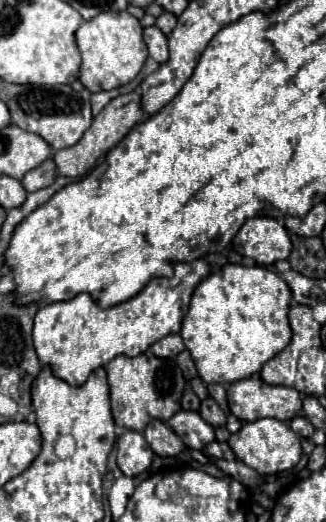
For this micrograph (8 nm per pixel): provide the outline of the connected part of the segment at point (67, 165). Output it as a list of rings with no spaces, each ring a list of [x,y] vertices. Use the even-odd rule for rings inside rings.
[[[131,91],[131,93],[125,93],[125,95],[119,95],[115,97],[91,123],[91,127],[83,133],[81,141],[77,141],[77,145],[73,147],[67,147],[67,149],[61,149],[55,153],[55,165],[57,165],[57,171],[59,175],[67,175],[67,177],[83,177],[93,165],[95,161],[105,155],[113,145],[117,145],[131,129],[133,125],[137,125],[141,119],[145,117],[143,113],[143,107],[141,107],[141,95],[137,91]]]

